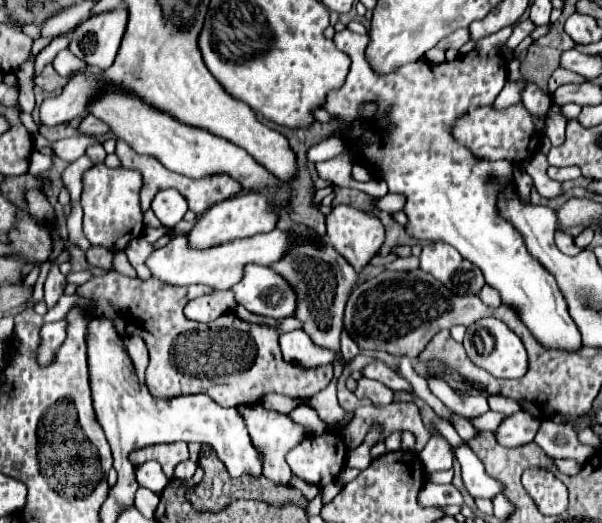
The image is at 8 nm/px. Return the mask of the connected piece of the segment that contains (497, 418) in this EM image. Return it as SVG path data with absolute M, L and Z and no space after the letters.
M487 412L487 414L483 414L483 416L475 418L475 420L471 420L471 424L477 426L477 428L495 432L503 420L505 420L505 414L499 414L499 412Z

